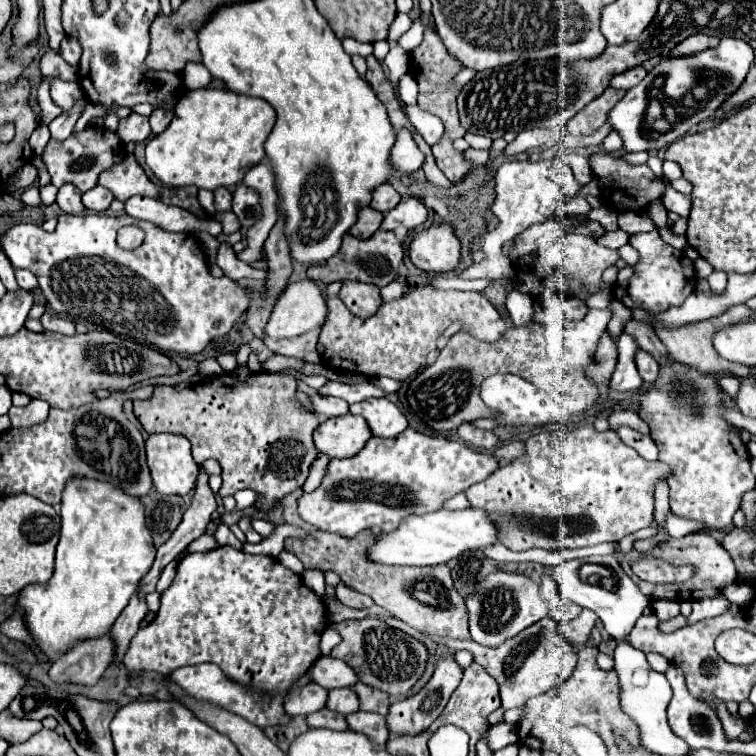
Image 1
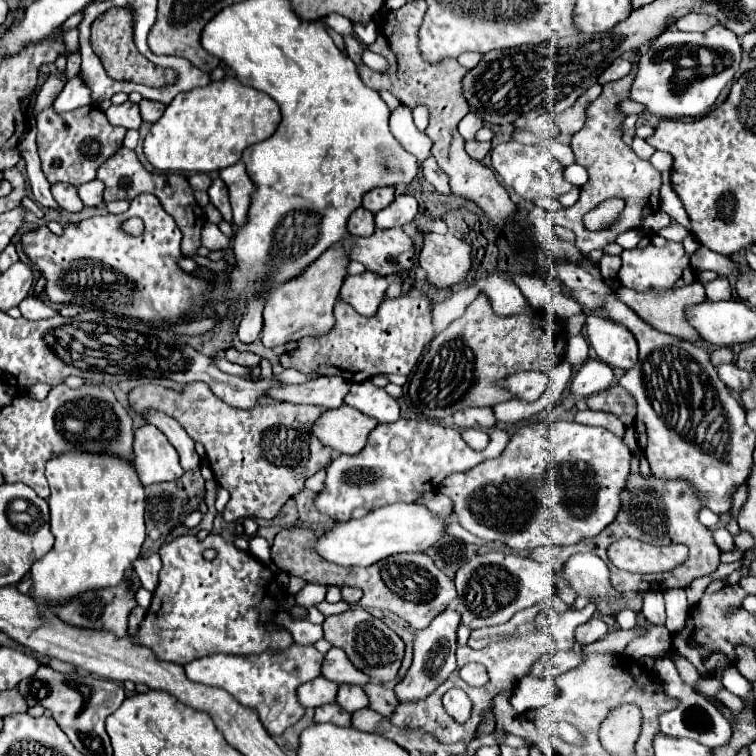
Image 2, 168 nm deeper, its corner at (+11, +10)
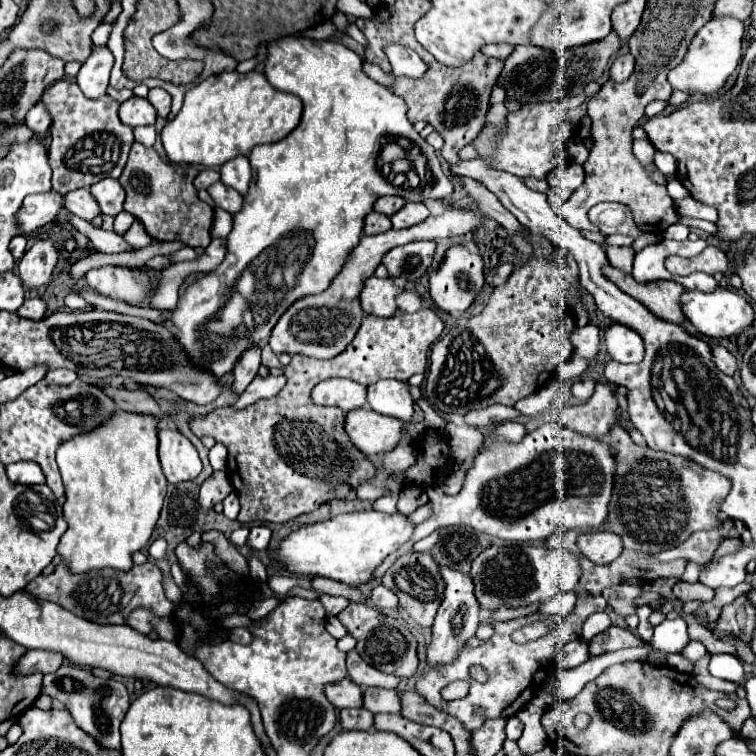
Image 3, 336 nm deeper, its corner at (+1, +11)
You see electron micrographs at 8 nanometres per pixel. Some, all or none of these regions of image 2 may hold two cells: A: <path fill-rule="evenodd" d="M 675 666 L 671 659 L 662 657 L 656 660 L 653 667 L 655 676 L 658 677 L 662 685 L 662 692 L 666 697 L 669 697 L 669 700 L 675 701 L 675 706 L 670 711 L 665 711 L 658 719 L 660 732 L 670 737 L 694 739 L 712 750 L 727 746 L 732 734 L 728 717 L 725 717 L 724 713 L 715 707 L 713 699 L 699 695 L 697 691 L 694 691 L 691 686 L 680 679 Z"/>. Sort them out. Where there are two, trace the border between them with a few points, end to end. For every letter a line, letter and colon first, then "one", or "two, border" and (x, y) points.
A: one

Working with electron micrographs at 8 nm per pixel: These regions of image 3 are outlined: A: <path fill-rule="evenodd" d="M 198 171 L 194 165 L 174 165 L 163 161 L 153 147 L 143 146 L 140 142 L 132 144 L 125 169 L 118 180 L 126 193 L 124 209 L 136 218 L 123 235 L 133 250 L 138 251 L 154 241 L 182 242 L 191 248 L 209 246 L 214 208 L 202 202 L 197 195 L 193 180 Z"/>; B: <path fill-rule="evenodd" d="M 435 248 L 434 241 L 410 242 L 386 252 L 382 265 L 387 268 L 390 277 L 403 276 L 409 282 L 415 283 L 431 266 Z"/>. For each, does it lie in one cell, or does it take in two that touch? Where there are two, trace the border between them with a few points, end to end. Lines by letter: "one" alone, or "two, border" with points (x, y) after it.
A: two, border (136, 220), (144, 230), (154, 240)
B: one

